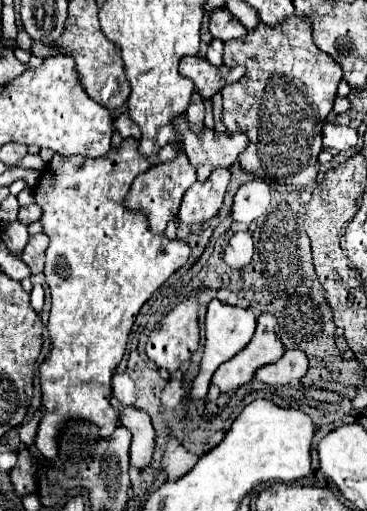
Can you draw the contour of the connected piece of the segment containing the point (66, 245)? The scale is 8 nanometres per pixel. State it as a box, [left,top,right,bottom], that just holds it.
[33,138,191,468]

